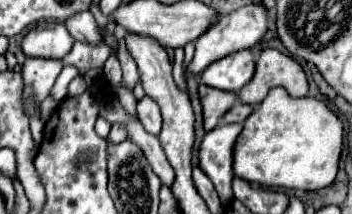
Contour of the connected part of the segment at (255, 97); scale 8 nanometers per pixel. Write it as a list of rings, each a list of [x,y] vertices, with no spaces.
[[[264,49],[254,77],[240,91],[240,101],[258,105],[264,101],[272,87],[284,87],[292,97],[306,97],[308,77],[298,61],[276,49]]]

